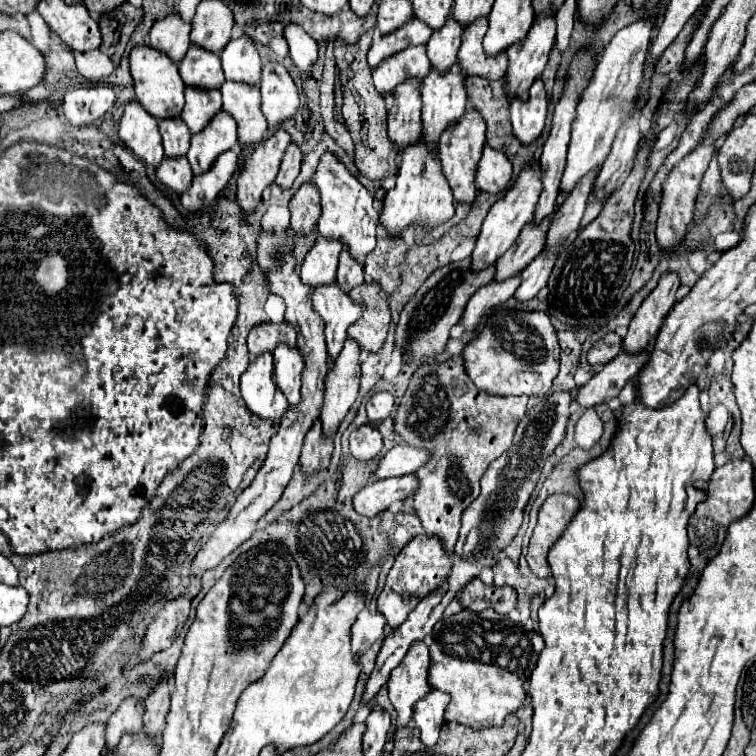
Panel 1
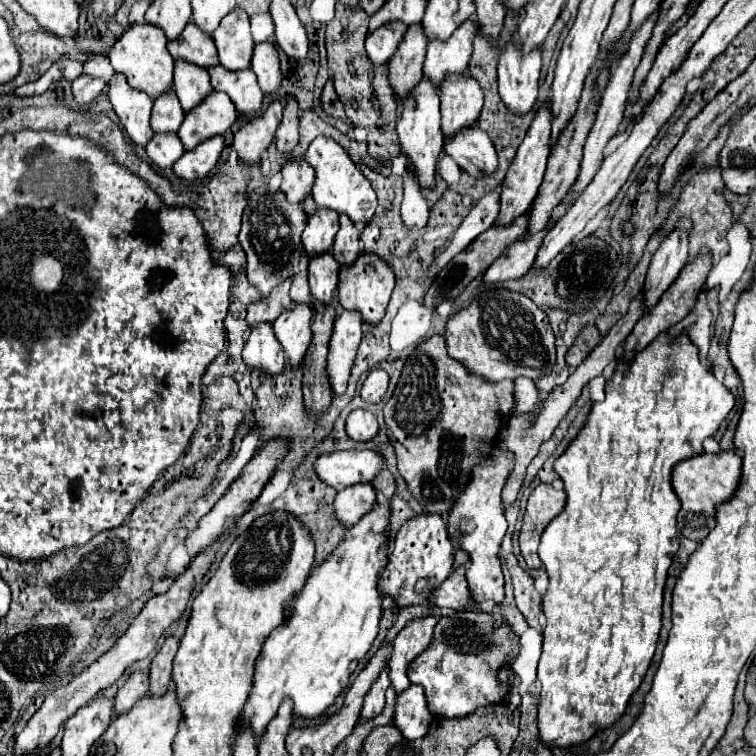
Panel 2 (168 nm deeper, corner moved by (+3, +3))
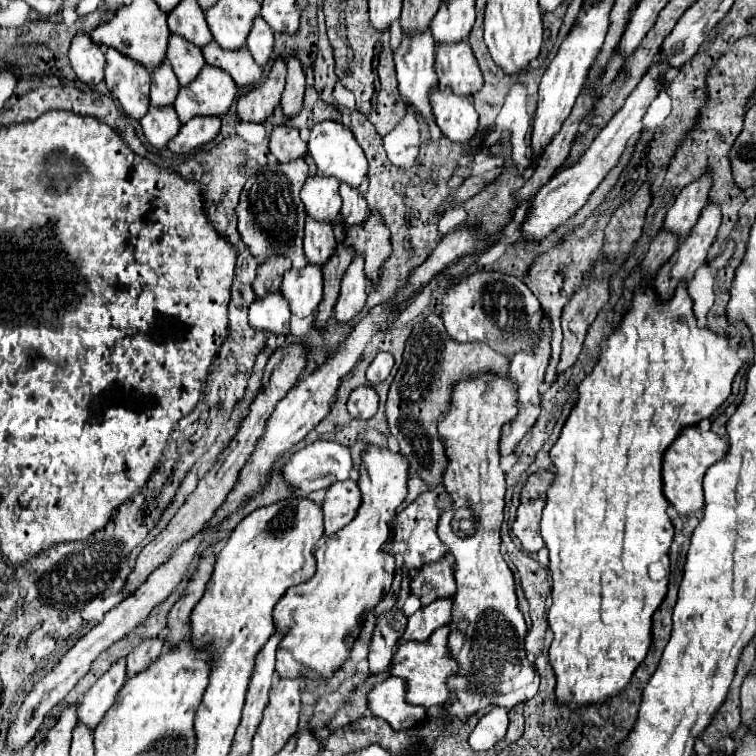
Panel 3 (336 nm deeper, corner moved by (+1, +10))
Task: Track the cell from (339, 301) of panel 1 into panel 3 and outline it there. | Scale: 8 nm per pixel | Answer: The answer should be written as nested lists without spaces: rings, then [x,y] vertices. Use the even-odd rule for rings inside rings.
[[[311,216],[305,218],[305,256],[311,264],[325,264],[329,260],[329,254],[335,250],[335,236],[333,226],[323,220],[315,220]]]

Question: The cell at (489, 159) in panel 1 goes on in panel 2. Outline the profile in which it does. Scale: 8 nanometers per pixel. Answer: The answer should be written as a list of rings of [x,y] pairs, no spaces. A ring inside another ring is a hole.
[[[477,125],[475,129],[467,129],[467,133],[455,137],[455,141],[445,141],[445,153],[451,155],[457,165],[473,177],[491,175],[499,165],[497,151],[489,135]]]

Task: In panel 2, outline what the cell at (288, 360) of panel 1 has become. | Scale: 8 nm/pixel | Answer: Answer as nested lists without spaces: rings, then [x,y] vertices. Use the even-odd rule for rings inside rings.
[[[293,303],[293,309],[283,313],[283,317],[273,323],[275,337],[285,351],[287,367],[291,371],[301,367],[303,357],[311,345],[311,317],[313,313],[307,305]]]

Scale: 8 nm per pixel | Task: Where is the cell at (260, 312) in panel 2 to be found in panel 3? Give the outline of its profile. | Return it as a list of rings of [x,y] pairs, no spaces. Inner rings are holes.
[[[271,256],[257,268],[257,278],[253,282],[253,290],[257,296],[265,296],[269,292],[279,292],[283,272],[291,268],[291,260],[285,256]]]

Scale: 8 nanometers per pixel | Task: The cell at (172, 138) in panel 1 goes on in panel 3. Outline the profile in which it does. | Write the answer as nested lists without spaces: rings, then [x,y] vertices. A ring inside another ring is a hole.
[[[161,62],[153,70],[153,82],[151,82],[151,106],[169,106],[173,104],[173,98],[177,96],[179,82],[169,66],[169,62]]]

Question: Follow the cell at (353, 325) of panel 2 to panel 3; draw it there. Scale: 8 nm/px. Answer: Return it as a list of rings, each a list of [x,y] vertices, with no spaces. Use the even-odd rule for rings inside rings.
[[[355,256],[341,280],[341,292],[335,304],[335,318],[345,322],[355,318],[367,298],[367,278],[363,272],[363,256]]]

